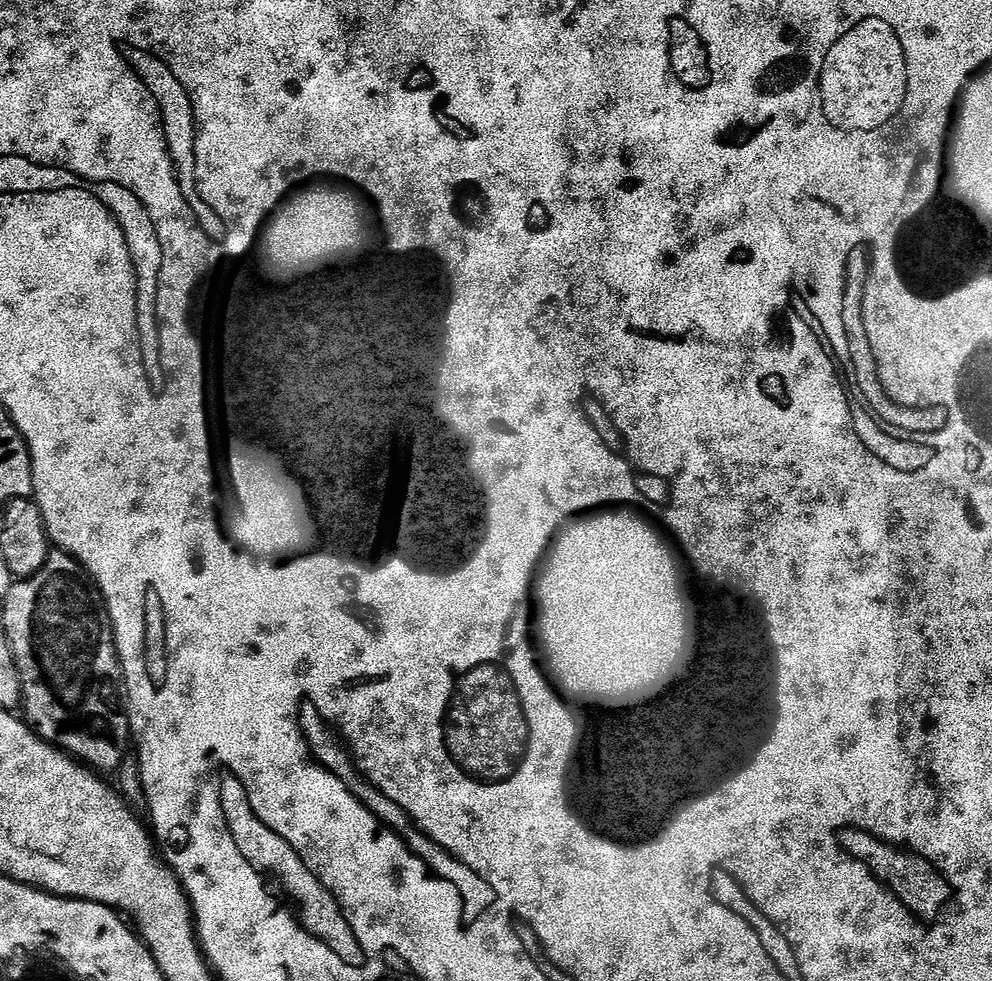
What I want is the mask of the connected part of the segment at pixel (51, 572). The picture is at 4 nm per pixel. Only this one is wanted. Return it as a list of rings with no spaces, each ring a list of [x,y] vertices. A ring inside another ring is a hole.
[[[59,550],[49,551],[46,562],[33,576],[20,578],[13,583],[12,589],[2,598],[4,604],[4,624],[2,630],[8,639],[12,658],[16,669],[20,672],[20,695],[22,697],[22,716],[33,732],[48,744],[54,744],[62,752],[83,762],[87,767],[100,774],[112,772],[124,760],[124,747],[130,744],[130,729],[128,717],[122,711],[122,704],[116,701],[118,696],[118,681],[121,679],[120,661],[116,655],[116,641],[112,638],[112,621],[108,618],[108,609],[104,607],[103,599],[95,587],[86,579],[86,573],[73,556],[67,556]]]

